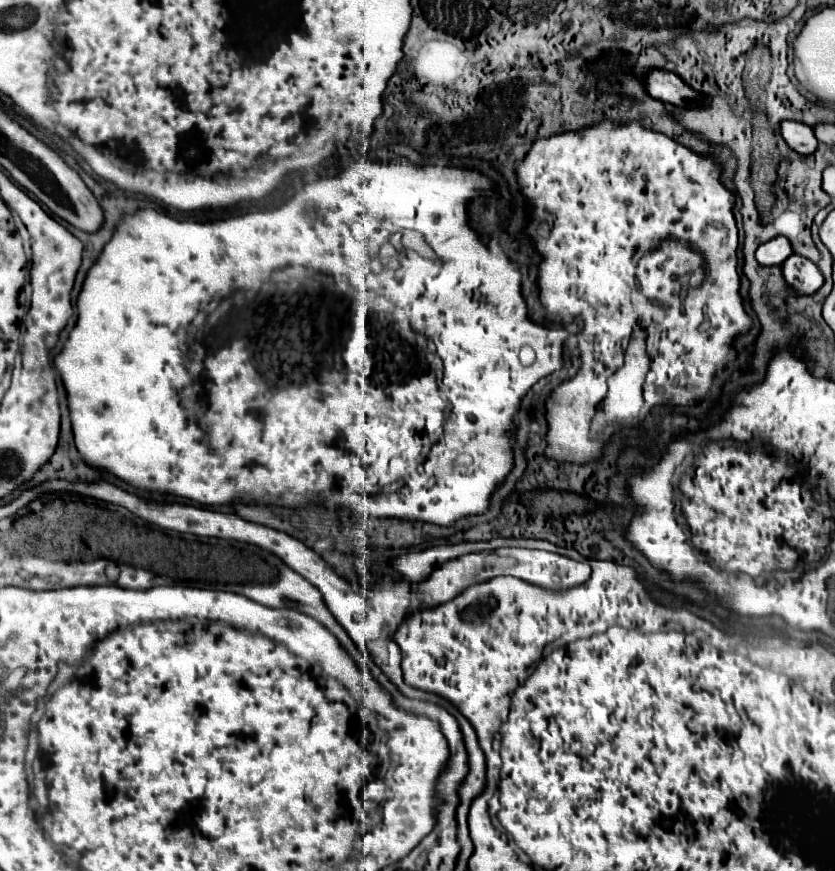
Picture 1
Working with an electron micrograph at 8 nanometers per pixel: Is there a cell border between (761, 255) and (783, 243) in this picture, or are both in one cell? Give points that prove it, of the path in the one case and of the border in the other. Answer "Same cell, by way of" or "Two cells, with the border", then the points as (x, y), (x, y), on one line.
Same cell, by way of (775, 258)

